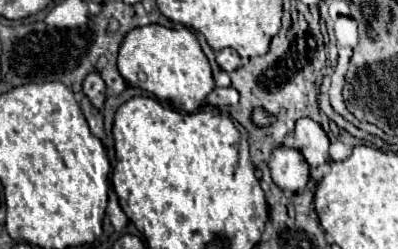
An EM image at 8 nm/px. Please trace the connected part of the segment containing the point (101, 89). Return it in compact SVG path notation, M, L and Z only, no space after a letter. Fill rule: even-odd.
M93 71L91 75L85 77L83 81L83 93L87 95L87 99L91 101L91 105L99 111L103 111L103 103L105 103L105 83L101 79L101 75L97 71Z

